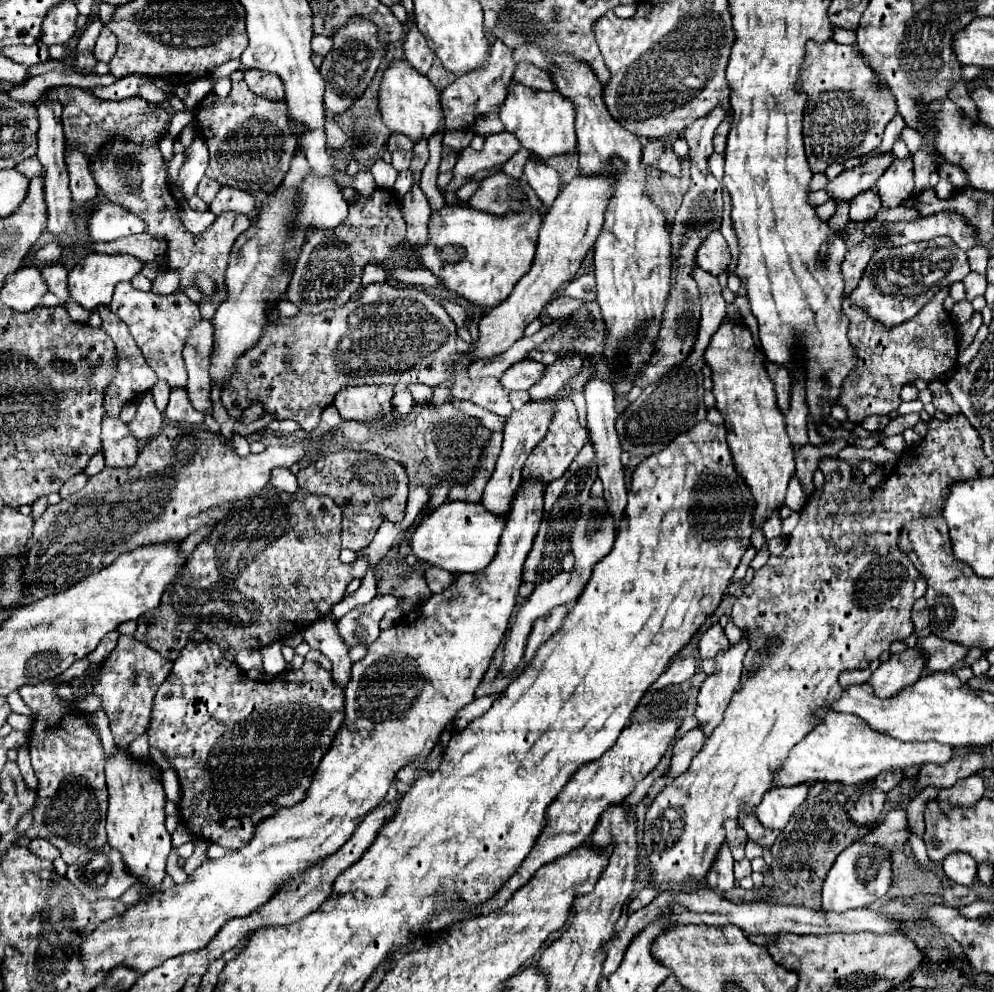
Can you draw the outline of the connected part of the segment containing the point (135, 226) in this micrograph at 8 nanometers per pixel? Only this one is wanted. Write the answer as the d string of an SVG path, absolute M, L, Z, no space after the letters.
M96 204L88 216L88 232L94 242L108 242L122 236L142 234L144 222L116 204Z

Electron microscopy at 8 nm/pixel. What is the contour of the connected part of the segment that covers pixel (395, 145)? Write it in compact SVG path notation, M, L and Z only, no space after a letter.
M393 133L389 137L387 145L388 145L387 150L390 151L390 152L393 152L393 151L395 151L399 148L402 149L403 146L407 146L407 147L404 147L404 148L407 148L405 150L409 151L414 147L415 142L413 142L413 140L411 138L408 138L405 135Z

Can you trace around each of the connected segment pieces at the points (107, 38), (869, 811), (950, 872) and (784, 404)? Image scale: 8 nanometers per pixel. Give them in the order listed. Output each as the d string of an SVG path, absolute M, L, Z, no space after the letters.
M104 26L100 30L100 36L98 36L96 46L94 46L94 58L98 62L110 62L114 52L116 52L116 36Z
M878 788L862 792L862 796L856 800L854 808L850 810L852 820L856 820L858 826L876 824L880 820L880 812L884 808L884 802L886 802L886 794Z
M954 852L944 858L944 872L956 884L972 886L976 880L976 860L966 852Z
M766 362L766 372L772 378L772 384L776 386L776 398L778 398L778 406L782 412L788 412L788 402L790 402L790 374L784 366L778 366L774 362Z

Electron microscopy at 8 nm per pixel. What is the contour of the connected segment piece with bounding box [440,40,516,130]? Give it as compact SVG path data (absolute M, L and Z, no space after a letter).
M496 40L492 46L492 58L490 58L488 66L484 66L484 70L480 70L480 74L456 78L450 86L444 88L440 100L442 100L442 110L444 110L448 130L472 128L474 120L478 116L484 116L486 112L498 112L500 110L500 104L506 98L506 92L508 92L508 86L512 82L512 74L516 68L512 52L514 50L508 48L502 40Z

